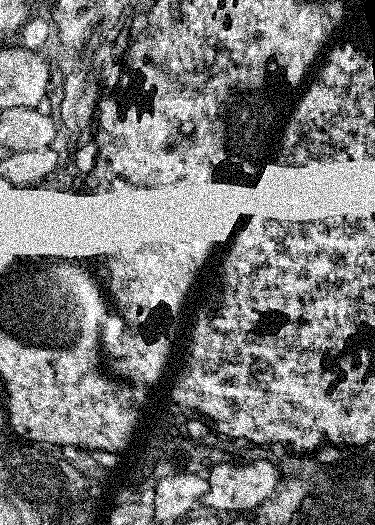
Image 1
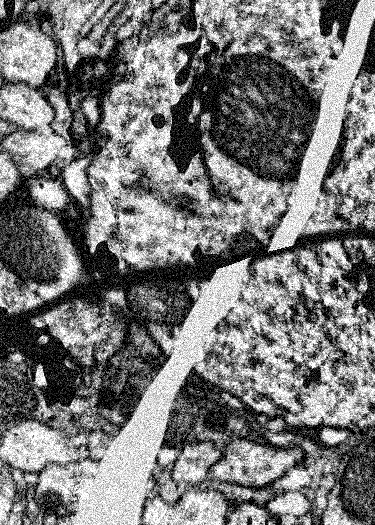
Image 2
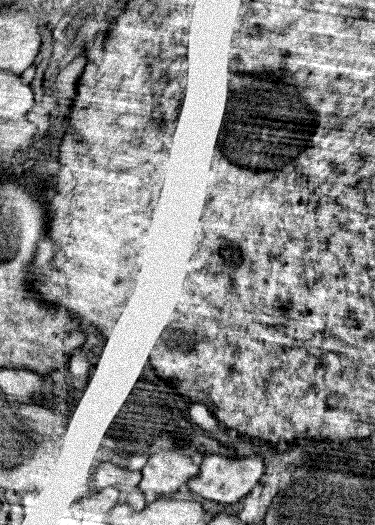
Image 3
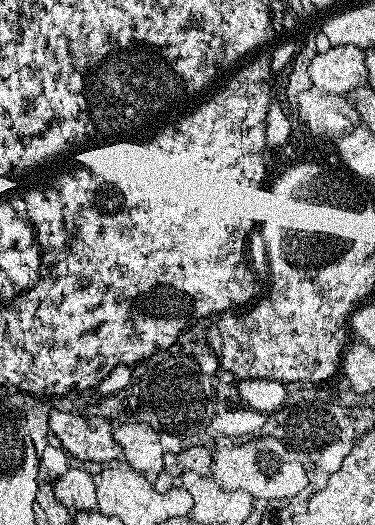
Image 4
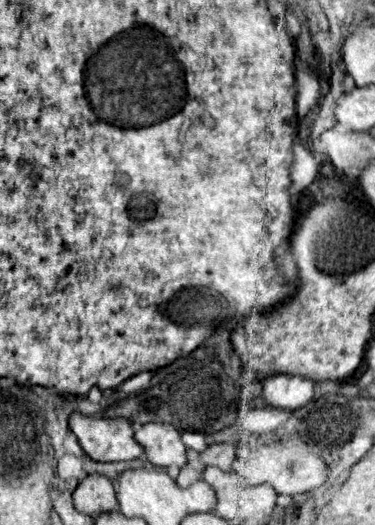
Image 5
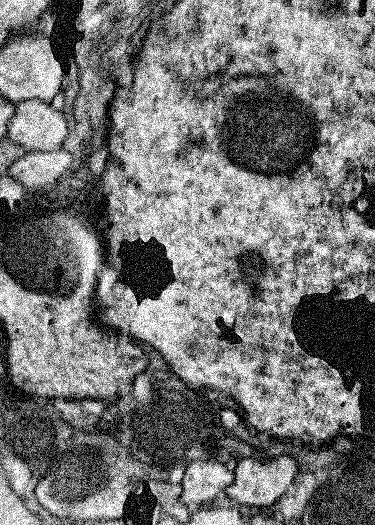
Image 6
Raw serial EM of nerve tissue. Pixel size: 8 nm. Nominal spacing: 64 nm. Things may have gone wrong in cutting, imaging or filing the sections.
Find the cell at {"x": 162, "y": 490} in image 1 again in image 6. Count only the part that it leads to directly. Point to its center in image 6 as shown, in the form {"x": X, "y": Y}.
{"x": 203, "y": 480}

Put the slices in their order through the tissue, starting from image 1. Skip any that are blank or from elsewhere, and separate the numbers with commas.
1, 6, 3, 4, 5, 2

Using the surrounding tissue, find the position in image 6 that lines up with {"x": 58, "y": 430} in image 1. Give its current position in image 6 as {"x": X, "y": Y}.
{"x": 52, "y": 381}

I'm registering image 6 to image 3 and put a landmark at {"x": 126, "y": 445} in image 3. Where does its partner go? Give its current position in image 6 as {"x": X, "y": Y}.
{"x": 163, "y": 458}

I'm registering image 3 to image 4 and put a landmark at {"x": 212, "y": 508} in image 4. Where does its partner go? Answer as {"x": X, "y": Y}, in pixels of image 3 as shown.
{"x": 85, "y": 519}

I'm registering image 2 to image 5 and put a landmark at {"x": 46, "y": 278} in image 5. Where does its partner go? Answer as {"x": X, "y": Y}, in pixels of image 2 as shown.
{"x": 347, "y": 326}

